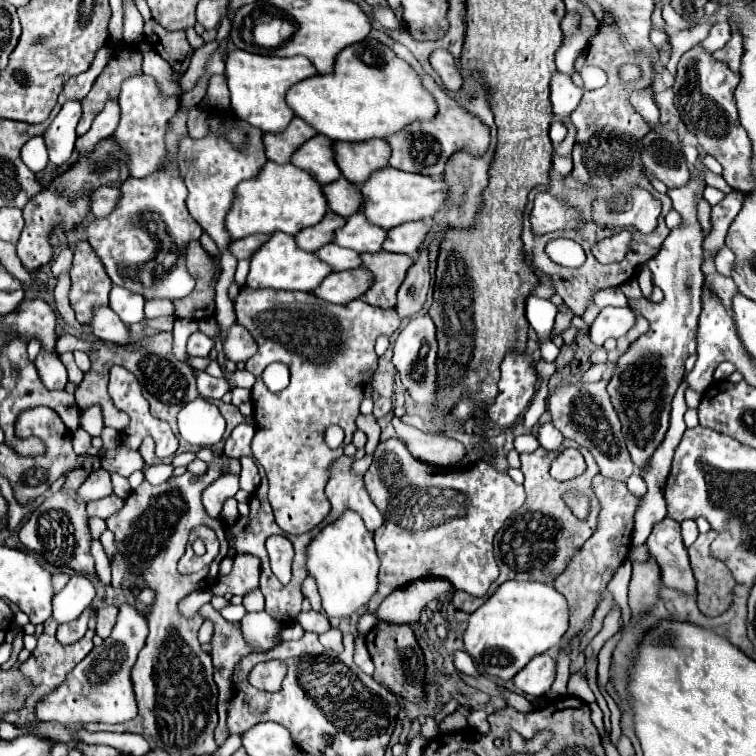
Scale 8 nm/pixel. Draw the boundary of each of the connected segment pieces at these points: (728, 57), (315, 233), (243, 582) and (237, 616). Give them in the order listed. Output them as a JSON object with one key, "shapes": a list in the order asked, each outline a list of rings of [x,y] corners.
{"shapes":[[[[728,21],[730,23],[730,29],[732,29],[732,37],[730,41],[712,53],[712,57],[724,65],[728,65],[728,69],[736,75],[740,75],[740,61],[742,61],[742,55],[744,55],[744,41],[742,41],[742,35],[738,31],[738,23],[736,21]]],[[[328,211],[324,215],[324,219],[318,223],[318,225],[312,225],[312,227],[306,227],[304,231],[300,231],[294,239],[296,239],[296,245],[302,249],[302,251],[318,251],[320,247],[324,247],[326,243],[332,241],[332,235],[338,227],[342,227],[346,223],[344,217]]],[[[238,553],[234,557],[230,575],[220,576],[211,591],[218,596],[224,596],[229,592],[242,597],[258,587],[258,577],[260,577],[260,559],[254,555]]],[[[242,604],[238,605],[238,607],[234,607],[234,605],[226,605],[224,609],[220,609],[220,615],[222,615],[226,621],[238,623],[238,621],[246,615],[246,611],[244,611]]]]}

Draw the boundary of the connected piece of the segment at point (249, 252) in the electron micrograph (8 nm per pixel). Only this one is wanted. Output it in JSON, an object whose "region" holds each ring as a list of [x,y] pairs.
{"region":[[[252,235],[252,237],[244,237],[244,239],[236,239],[230,243],[230,253],[242,261],[242,259],[250,259],[264,243],[266,243],[268,235]]]}

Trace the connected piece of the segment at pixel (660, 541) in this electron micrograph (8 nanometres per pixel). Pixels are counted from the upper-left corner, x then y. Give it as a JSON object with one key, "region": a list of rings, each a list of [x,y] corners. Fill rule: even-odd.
{"region":[[[662,519],[650,533],[646,541],[650,557],[658,563],[662,571],[662,583],[666,587],[676,587],[680,591],[696,593],[696,581],[690,567],[686,547],[680,537],[680,523],[674,519]]]}

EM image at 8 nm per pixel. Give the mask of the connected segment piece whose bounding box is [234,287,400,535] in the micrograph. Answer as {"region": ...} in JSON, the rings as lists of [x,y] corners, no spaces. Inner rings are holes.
{"region":[[[242,287],[238,297],[234,299],[234,311],[236,311],[236,319],[242,327],[246,327],[250,331],[250,335],[256,339],[258,343],[258,353],[254,357],[250,357],[246,361],[246,371],[250,371],[254,377],[256,377],[256,385],[252,387],[252,401],[254,401],[254,419],[256,419],[256,435],[254,435],[254,441],[252,441],[252,455],[254,459],[258,459],[258,463],[264,467],[266,471],[266,477],[270,481],[270,493],[268,493],[268,499],[270,499],[270,505],[274,509],[274,517],[276,517],[276,523],[278,527],[284,531],[284,533],[294,533],[294,535],[300,535],[300,533],[306,533],[310,529],[314,529],[330,511],[330,503],[324,495],[324,487],[328,483],[328,477],[330,477],[330,469],[332,469],[332,463],[344,455],[344,445],[348,445],[352,441],[352,435],[356,431],[356,417],[358,417],[358,407],[360,407],[360,401],[362,401],[362,395],[364,395],[364,381],[362,381],[362,371],[366,369],[376,369],[376,363],[378,363],[378,355],[374,353],[374,343],[376,343],[376,337],[378,335],[392,335],[398,325],[400,325],[400,317],[394,309],[380,309],[380,307],[372,307],[368,303],[364,303],[362,299],[356,299],[352,303],[344,303],[344,305],[332,305],[332,303],[322,303],[320,299],[314,299],[312,293],[302,293],[302,291],[276,291],[276,289],[250,289],[250,287]],[[274,361],[280,361],[284,365],[290,367],[290,375],[292,375],[292,381],[290,385],[280,391],[280,393],[272,393],[268,391],[268,387],[264,385],[262,381],[262,371],[274,363]],[[328,425],[340,425],[346,433],[346,439],[344,439],[344,445],[338,447],[338,449],[330,449],[326,443],[324,443],[324,429]]]}

